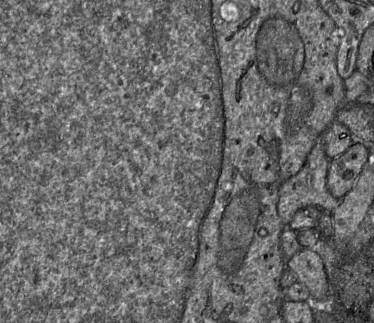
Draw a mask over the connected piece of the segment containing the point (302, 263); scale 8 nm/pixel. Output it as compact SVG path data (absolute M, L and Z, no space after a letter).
M301 249L286 262L286 269L296 275L297 282L308 289L311 298L325 300L334 295L324 264L316 250Z

